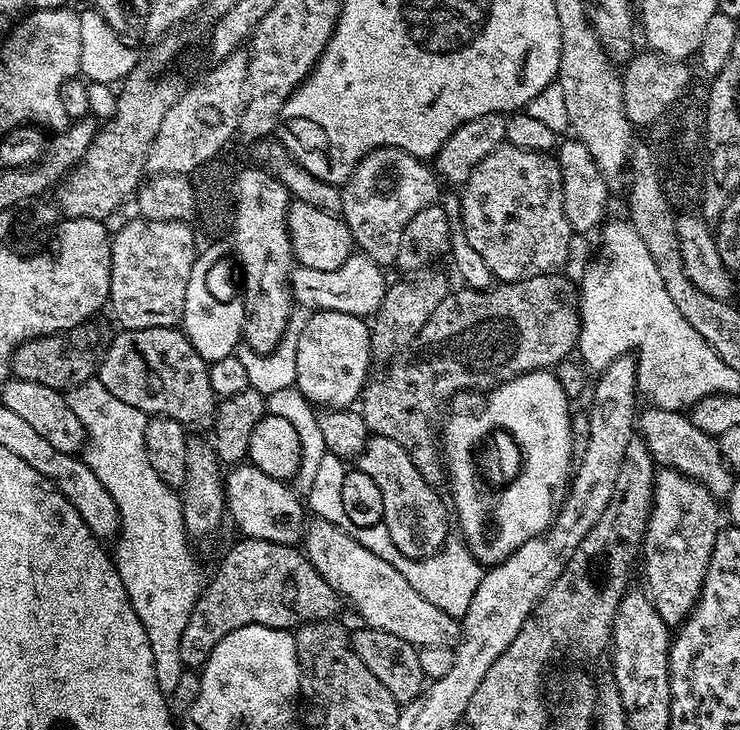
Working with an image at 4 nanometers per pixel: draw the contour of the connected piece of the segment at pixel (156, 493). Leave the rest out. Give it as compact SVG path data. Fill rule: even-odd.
M98 378L79 384L67 393L67 397L70 410L78 414L78 422L82 422L86 433L82 458L90 466L90 470L98 474L98 482L102 482L102 486L110 490L110 498L114 498L118 506L120 530L115 541L116 552L114 548L116 569L122 578L122 586L126 586L126 594L134 606L134 614L138 614L146 630L146 638L150 638L150 651L154 653L154 674L158 678L158 686L166 694L171 694L186 670L180 661L182 630L186 630L186 622L190 622L190 614L206 583L206 576L200 573L200 564L192 553L190 537L184 531L181 497L166 482L162 482L154 466L150 466L148 447L144 441L149 417L142 410L126 406L122 398L114 398L114 394L110 394L110 390L106 390L106 386L102 386Z

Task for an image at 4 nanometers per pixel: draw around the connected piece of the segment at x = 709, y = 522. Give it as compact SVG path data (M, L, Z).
M667 466L657 471L641 555L646 590L659 617L670 628L679 627L695 611L720 529L718 506L717 498L695 479Z

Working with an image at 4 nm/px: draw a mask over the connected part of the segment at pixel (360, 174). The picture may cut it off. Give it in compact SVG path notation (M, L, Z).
M376 148L366 153L340 188L340 212L355 247L375 264L395 265L406 222L410 222L418 210L437 203L440 187L442 184L435 171L417 156L397 148Z

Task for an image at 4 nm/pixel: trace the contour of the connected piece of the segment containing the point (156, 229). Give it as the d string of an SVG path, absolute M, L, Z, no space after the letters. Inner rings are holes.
M135 218L112 236L112 277L110 278L110 308L116 311L121 329L126 328L175 328L184 319L186 282L198 255L196 236L192 224L182 220L145 220Z

